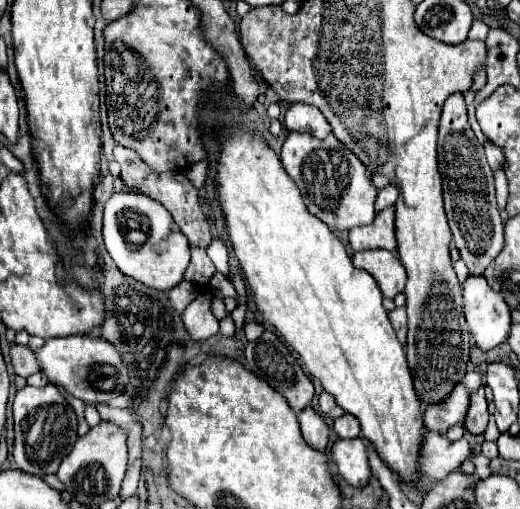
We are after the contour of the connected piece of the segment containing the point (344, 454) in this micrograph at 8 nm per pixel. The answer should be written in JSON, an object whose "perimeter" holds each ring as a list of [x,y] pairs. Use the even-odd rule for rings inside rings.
{"perimeter":[[[362,438],[354,440],[336,440],[332,444],[332,460],[338,466],[338,474],[350,484],[350,486],[366,486],[370,478],[370,466],[368,466],[368,454]]]}

